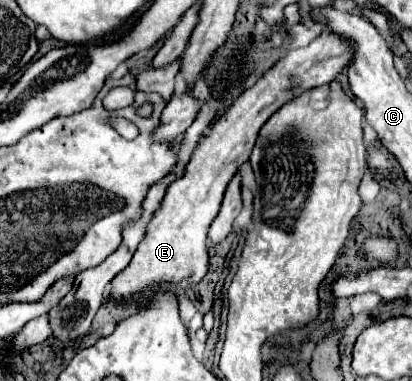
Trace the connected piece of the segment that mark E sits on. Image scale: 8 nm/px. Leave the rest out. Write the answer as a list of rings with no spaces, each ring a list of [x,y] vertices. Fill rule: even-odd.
[[[326,29],[310,45],[290,49],[274,67],[264,73],[262,79],[258,79],[258,83],[248,87],[206,131],[198,143],[198,149],[194,151],[194,157],[190,159],[190,165],[186,167],[184,177],[174,181],[174,185],[170,185],[166,191],[162,209],[152,217],[146,237],[138,245],[128,267],[112,281],[110,295],[114,299],[128,301],[134,297],[134,293],[154,289],[162,283],[178,283],[180,279],[188,279],[190,285],[198,283],[208,271],[208,227],[220,211],[226,185],[238,173],[240,165],[248,161],[260,127],[268,121],[270,113],[274,113],[278,105],[290,101],[290,97],[334,81],[352,63],[352,59],[352,41]]]

